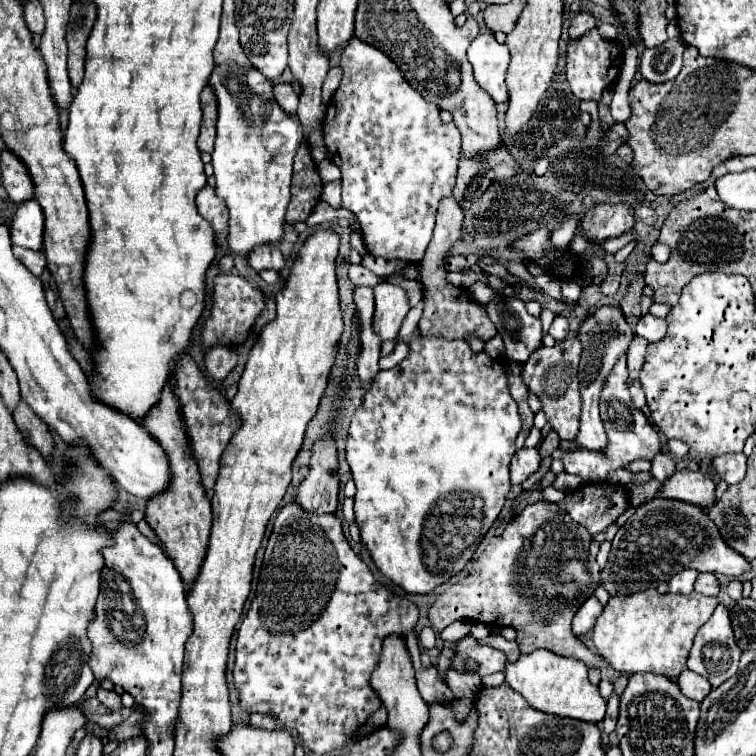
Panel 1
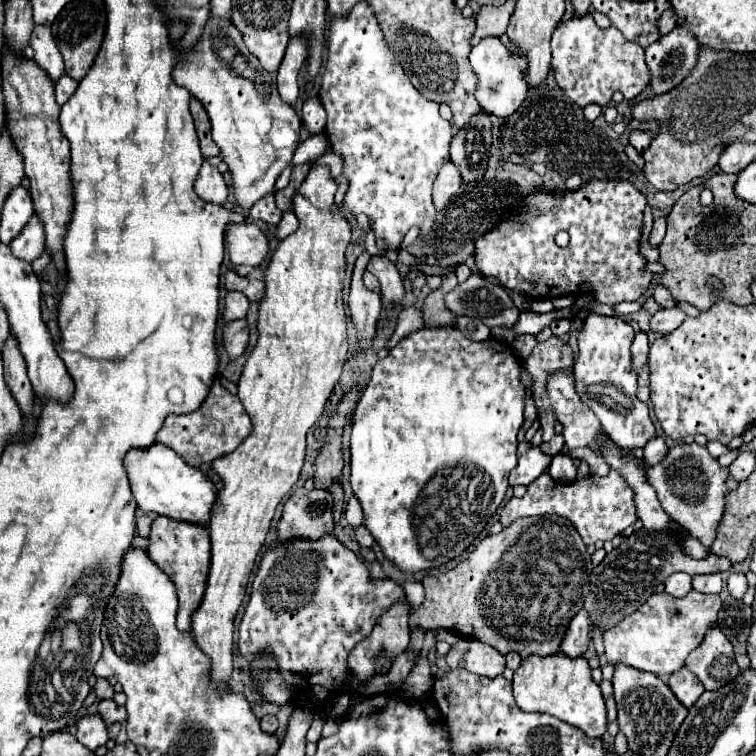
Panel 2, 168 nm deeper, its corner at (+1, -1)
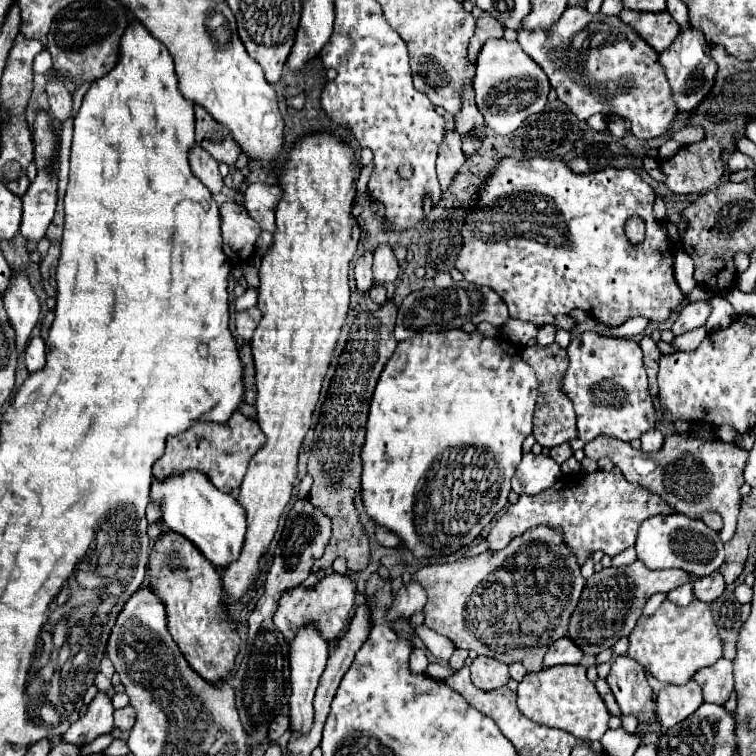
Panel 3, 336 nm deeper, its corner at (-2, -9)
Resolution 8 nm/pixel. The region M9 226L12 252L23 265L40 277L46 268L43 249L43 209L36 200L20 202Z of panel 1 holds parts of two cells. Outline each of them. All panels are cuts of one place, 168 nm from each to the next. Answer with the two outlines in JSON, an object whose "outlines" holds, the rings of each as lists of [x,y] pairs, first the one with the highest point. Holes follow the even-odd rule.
{"outlines":[[[[36,200],[20,202],[9,226],[12,245],[24,248],[43,249],[43,209]]],[[[12,245],[12,252],[34,276],[41,276],[43,270],[46,268],[46,257],[42,250]]]]}

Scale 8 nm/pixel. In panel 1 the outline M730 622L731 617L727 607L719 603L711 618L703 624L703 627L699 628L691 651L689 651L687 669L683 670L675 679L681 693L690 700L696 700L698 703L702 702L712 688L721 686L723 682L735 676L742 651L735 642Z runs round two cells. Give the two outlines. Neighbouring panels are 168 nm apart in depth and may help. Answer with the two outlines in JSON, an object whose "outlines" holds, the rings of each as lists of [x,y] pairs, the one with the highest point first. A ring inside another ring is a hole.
{"outlines":[[[[719,603],[711,618],[703,624],[703,627],[699,628],[691,651],[689,651],[687,669],[706,678],[711,683],[712,688],[721,686],[723,682],[735,676],[738,670],[742,651],[735,642],[730,622],[731,617],[727,607]]],[[[688,669],[683,670],[675,681],[684,696],[698,703],[702,702],[712,690],[711,683],[706,678]]]]}

